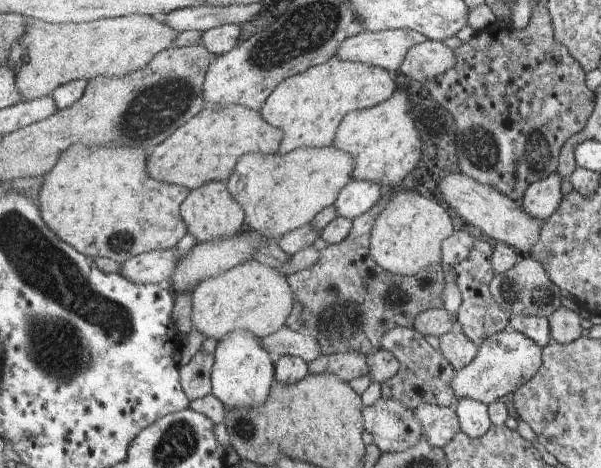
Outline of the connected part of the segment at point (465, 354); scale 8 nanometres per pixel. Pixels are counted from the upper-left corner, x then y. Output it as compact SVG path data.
M455 328L448 334L439 335L439 350L445 355L445 359L451 362L455 370L473 361L478 348L461 328Z

